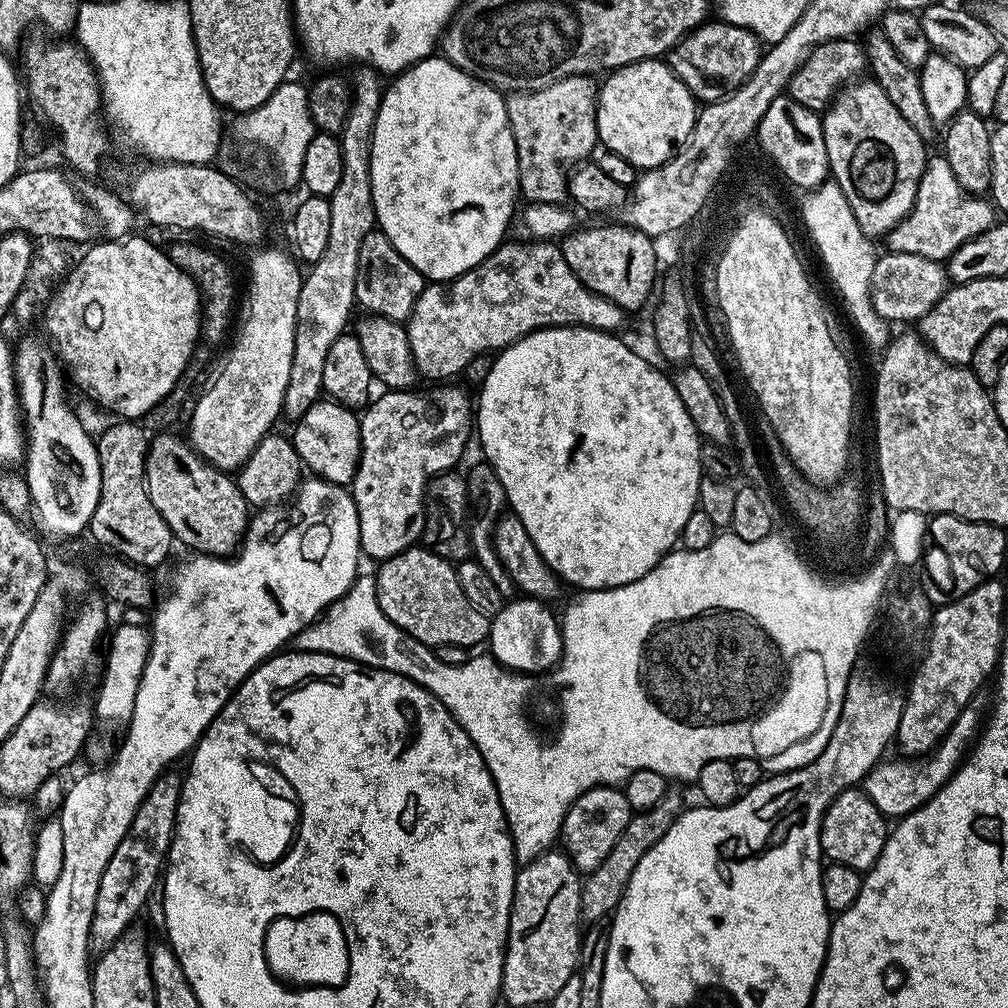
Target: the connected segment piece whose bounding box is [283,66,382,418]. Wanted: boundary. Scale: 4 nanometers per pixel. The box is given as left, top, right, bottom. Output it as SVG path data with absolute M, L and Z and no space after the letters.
M364 66L359 69L356 76L356 84L352 88L352 105L348 108L348 117L344 128L338 133L340 141L342 178L338 181L338 187L334 194L328 197L330 202L330 238L326 241L326 250L322 258L318 258L307 269L306 275L300 282L298 294L298 310L296 311L296 333L294 334L294 362L290 362L290 382L286 386L284 395L285 417L299 418L310 410L310 406L321 399L324 392L322 382L322 370L326 363L326 354L330 351L330 345L334 338L345 335L348 324L348 315L356 304L356 275L358 274L358 250L362 250L362 238L374 230L376 224L376 211L374 210L374 198L372 197L372 183L370 182L370 154L372 153L372 139L374 138L374 126L380 109L380 97L382 84L379 84L377 73L373 69Z

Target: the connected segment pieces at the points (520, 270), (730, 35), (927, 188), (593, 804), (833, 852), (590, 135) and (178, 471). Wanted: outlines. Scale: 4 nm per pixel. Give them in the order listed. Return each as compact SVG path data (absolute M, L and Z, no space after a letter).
M505 242L500 245L496 251L487 256L483 264L479 264L476 268L471 268L466 274L462 274L457 280L449 280L444 283L432 282L424 287L422 294L418 298L418 302L414 306L414 310L408 315L406 327L408 337L410 338L410 354L416 363L416 371L421 377L424 376L428 382L448 382L453 378L459 377L465 366L474 358L485 354L495 353L497 350L503 350L509 344L513 344L515 340L520 340L524 336L529 336L531 332L535 332L538 328L563 328L565 326L575 326L578 328L597 328L600 332L619 333L620 327L624 324L625 309L619 308L614 302L610 302L610 298L606 298L602 294L598 294L594 290L590 290L583 282L574 274L574 270L570 270L570 266L564 257L564 249L556 242L528 242L523 248L520 244L511 244Z
M716 18L711 22L698 25L693 32L683 36L666 53L666 63L672 69L673 74L692 91L697 101L711 102L728 97L736 88L743 86L744 80L750 78L752 71L758 66L761 55L761 41L751 30L748 28L739 28L733 24L726 24L723 20Z
M943 154L927 161L920 185L916 191L916 201L911 210L891 228L886 237L887 251L902 254L921 255L922 258L944 262L970 238L990 230L997 223L998 212L983 195L968 192L954 178L954 170L950 170L950 162L946 162Z
M601 786L583 792L570 806L564 816L564 825L560 828L559 839L562 841L563 851L572 859L572 865L584 874L602 866L606 854L610 854L614 842L618 842L622 830L626 830L626 822L630 822L633 814L630 802L626 802L619 787Z
M859 787L847 788L828 807L820 827L820 851L831 863L850 866L850 870L861 874L869 872L882 854L882 846L888 840L889 821L870 802L870 798Z
M591 75L586 76L567 76L561 80L556 80L552 84L548 84L544 88L539 88L533 92L518 92L507 97L508 105L508 121L510 122L510 130L514 134L514 146L518 150L518 174L520 175L520 196L525 201L533 204L564 204L569 199L568 181L566 173L573 166L587 161L591 157L592 151L598 143L596 138L596 93L598 84Z
M164 430L156 434L156 437L151 437L148 457L144 463L144 485L150 494L150 502L154 502L154 510L158 510L166 526L170 526L173 537L179 543L181 540L186 547L192 548L188 550L206 556L231 557L239 549L246 535L250 519L249 502L229 473L207 464L201 456L197 456L191 443L183 435L180 436L175 436L172 430Z

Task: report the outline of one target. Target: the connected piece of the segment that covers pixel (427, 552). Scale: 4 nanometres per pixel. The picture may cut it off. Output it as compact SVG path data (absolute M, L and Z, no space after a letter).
M413 546L394 558L383 561L379 565L380 572L375 573L376 597L390 622L394 622L403 632L409 632L415 640L421 640L424 644L435 646L437 644L449 644L450 646L462 646L475 649L475 644L485 643L488 640L490 627L489 617L478 614L478 610L466 598L466 594L460 585L460 579L456 576L456 568L449 561L434 554L427 546Z

